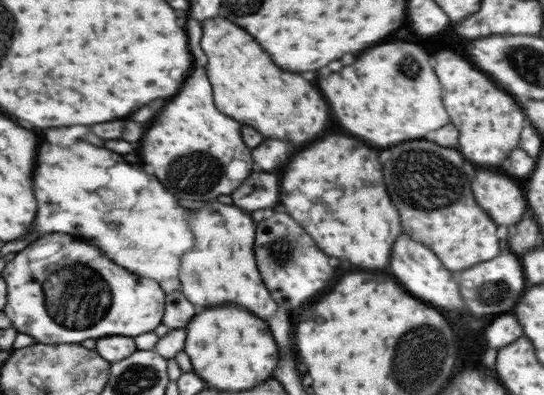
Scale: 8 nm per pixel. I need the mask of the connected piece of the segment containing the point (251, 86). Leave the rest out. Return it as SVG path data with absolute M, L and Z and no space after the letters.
M209 19L201 29L201 49L207 57L205 67L207 75L211 75L211 87L215 87L219 111L227 111L231 119L239 119L239 123L253 127L265 139L305 145L323 135L329 113L311 83L295 73L277 69L251 37L227 19Z

